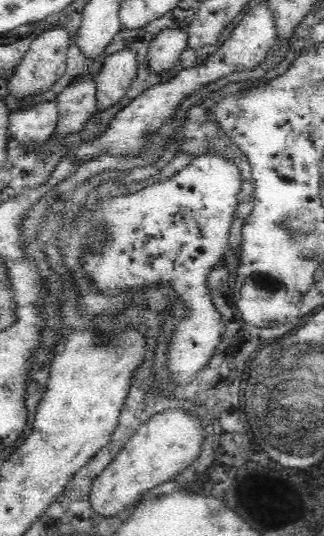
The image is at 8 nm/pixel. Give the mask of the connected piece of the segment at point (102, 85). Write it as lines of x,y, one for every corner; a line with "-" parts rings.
129,48
100,59
93,77
96,85
96,111
107,113
108,107
118,104
133,80
137,79
140,72
138,64
140,62
137,61
135,51

